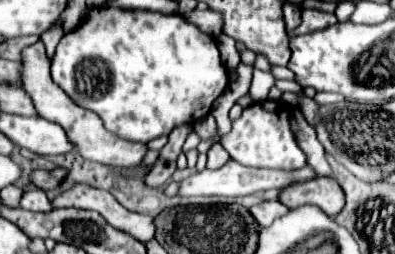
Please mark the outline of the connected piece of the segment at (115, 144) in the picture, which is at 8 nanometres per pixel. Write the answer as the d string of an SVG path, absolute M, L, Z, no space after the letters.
M38 41L30 47L26 47L22 51L22 65L24 65L24 91L30 95L30 99L34 101L34 107L38 111L40 117L44 117L46 121L58 123L60 127L64 127L64 131L70 135L70 139L74 139L74 145L78 147L78 153L84 159L102 163L102 165L110 165L110 167L138 167L144 161L144 155L148 151L148 147L144 143L132 143L126 139L120 139L116 135L112 135L110 131L104 129L102 119L88 111L82 109L80 105L76 105L50 77L50 63L46 59L44 53L44 43Z

